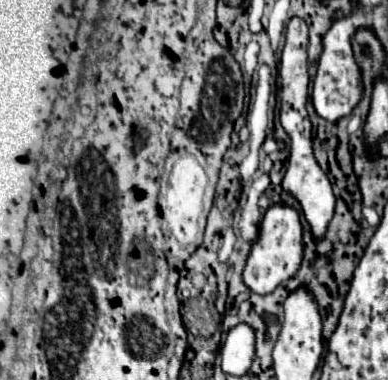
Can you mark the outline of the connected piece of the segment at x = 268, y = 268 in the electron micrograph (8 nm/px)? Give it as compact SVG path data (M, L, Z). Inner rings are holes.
M287 205L269 207L263 215L259 237L251 247L247 265L243 269L243 283L257 295L269 295L279 287L279 283L293 277L301 265L301 255L303 255L301 235L303 235L303 229L301 229L299 213L295 209Z

